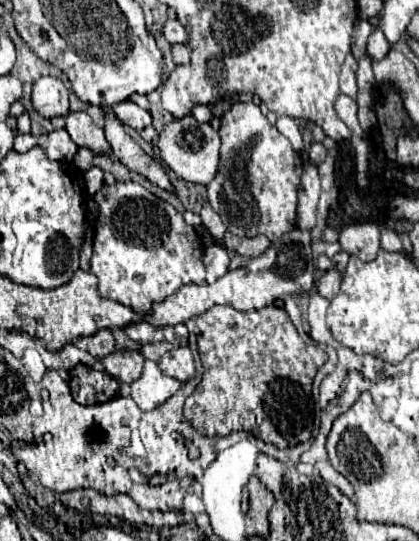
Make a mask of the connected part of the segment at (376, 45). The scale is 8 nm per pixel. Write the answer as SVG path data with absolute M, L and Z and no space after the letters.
M373 29L371 37L369 37L369 43L367 43L367 55L369 55L369 59L371 61L379 61L379 59L383 59L389 53L389 49L391 49L391 45L383 37L383 33L379 29Z

